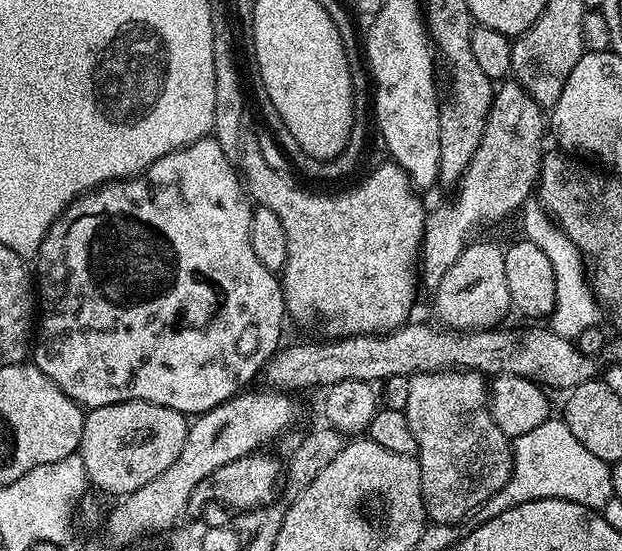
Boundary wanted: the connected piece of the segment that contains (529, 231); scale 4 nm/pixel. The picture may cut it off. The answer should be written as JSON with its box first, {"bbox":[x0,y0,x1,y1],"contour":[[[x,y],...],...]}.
{"bbox":[521,197,604,341],"contour":[[[531,197],[522,204],[521,215],[522,227],[526,230],[523,231],[525,238],[548,256],[548,261],[552,261],[552,273],[556,273],[556,305],[552,314],[548,316],[549,330],[564,339],[577,341],[584,329],[601,324],[604,319],[604,312],[595,299],[594,292],[590,290],[584,256],[578,250],[578,246],[558,228],[558,224],[551,220],[537,198]]]}

